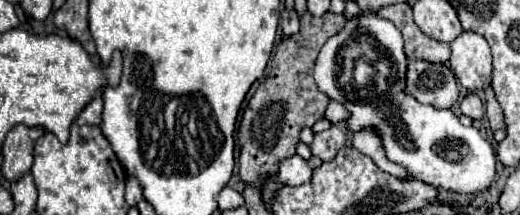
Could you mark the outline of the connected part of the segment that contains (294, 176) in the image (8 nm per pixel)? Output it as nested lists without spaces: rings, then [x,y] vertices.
[[[294,154],[294,156],[278,162],[278,172],[272,174],[270,180],[280,182],[284,186],[300,186],[300,184],[308,182],[310,176],[312,176],[312,168],[306,164],[306,160],[302,160],[300,156]]]

